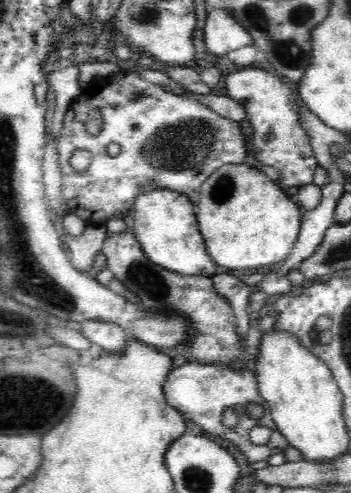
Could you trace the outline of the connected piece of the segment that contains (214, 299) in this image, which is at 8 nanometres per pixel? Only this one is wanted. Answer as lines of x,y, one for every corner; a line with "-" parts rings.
132,231
108,234
101,253
105,253
108,269
138,297
145,309
159,313
183,315
189,321
189,344
181,344
186,362
229,365
244,348
233,324
232,304
213,286
212,279
203,275
181,275
149,260

